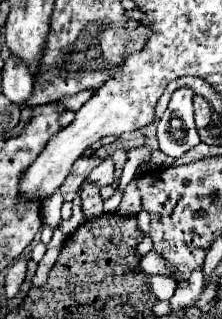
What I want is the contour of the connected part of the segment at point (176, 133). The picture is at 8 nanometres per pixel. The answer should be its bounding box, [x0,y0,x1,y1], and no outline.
[158,86,200,158]

